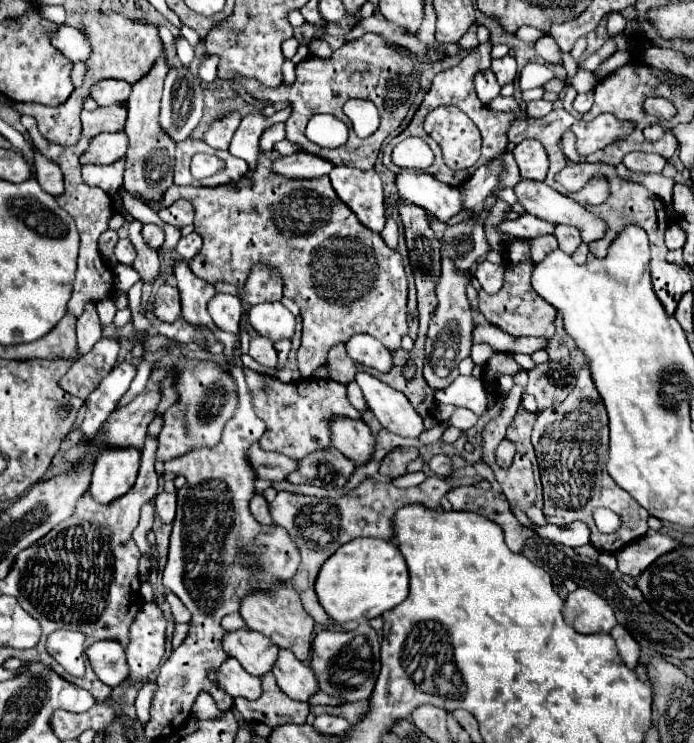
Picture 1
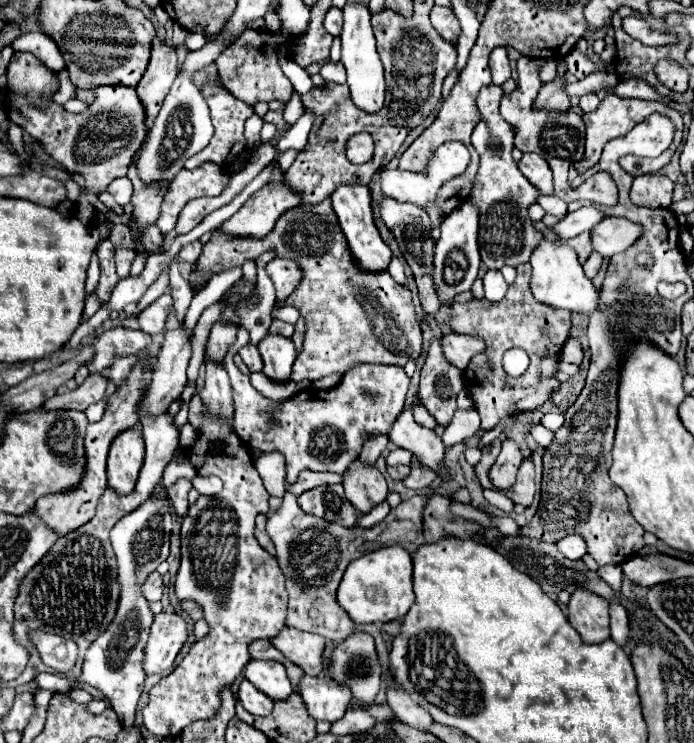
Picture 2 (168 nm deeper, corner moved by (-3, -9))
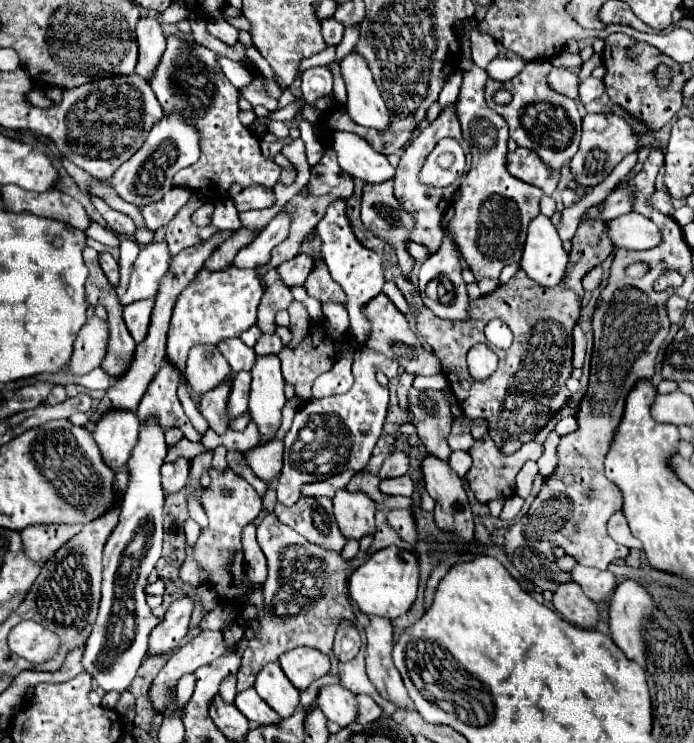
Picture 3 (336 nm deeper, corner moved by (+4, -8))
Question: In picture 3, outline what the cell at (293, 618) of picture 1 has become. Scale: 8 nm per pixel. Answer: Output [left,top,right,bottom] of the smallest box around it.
[279,647,331,691]

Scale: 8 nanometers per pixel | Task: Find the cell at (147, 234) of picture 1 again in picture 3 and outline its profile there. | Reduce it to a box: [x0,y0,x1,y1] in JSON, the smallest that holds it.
[91,197,135,235]

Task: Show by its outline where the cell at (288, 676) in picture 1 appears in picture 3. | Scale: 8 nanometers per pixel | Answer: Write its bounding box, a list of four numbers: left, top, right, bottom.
[317,685,357,727]

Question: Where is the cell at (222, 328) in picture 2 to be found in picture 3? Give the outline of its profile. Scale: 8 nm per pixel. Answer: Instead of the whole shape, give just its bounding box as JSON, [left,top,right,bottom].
[185,345,233,395]

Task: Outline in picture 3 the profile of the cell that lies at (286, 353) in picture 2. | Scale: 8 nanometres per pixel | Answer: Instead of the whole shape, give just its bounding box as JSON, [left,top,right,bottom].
[249,355,287,445]

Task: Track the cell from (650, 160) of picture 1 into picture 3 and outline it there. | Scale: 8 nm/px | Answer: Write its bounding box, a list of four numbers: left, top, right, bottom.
[653,191,673,215]

